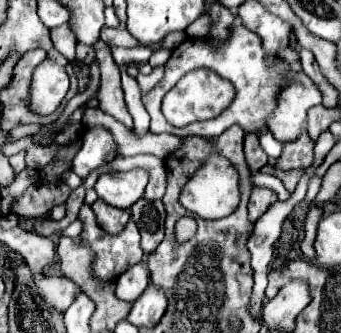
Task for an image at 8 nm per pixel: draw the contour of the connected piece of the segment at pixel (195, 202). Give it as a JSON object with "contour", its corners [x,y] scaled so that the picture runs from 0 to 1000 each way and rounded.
{"contour":[[[625,465],[625,483],[601,483],[601,495],[572,517],[531,574],[531,616],[595,658],[648,658],[689,634],[695,610],[701,610],[695,520],[654,471],[636,465]]]}

